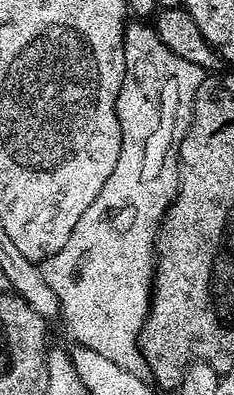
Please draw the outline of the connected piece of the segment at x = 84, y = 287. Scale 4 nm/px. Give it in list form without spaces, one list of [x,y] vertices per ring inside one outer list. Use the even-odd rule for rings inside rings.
[[[146,27],[127,30],[126,76],[116,101],[122,130],[116,169],[112,169],[108,181],[104,181],[104,189],[100,189],[96,201],[84,209],[84,217],[80,217],[64,249],[40,263],[43,280],[55,293],[60,319],[66,322],[66,331],[75,339],[75,344],[79,348],[95,350],[132,372],[141,372],[144,367],[142,352],[138,350],[138,334],[150,314],[158,227],[178,194],[178,146],[190,128],[196,89],[203,78],[200,65],[192,65],[192,61],[176,57],[164,41],[155,38],[151,28],[150,31]]]

